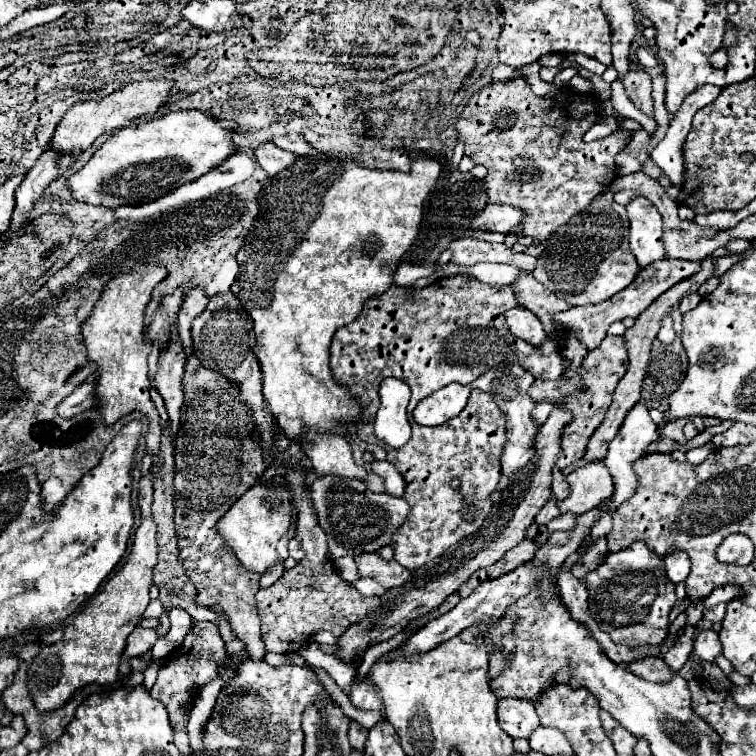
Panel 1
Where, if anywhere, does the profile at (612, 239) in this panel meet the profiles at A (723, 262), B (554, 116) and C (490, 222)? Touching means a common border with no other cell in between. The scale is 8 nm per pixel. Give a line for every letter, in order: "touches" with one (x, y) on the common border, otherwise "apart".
A: apart
B: touches (575, 214)
C: apart

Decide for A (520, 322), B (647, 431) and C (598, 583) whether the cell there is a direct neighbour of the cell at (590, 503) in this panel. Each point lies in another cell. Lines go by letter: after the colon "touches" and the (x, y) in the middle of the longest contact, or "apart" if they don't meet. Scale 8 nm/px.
A: apart
B: touches (612, 480)
C: apart

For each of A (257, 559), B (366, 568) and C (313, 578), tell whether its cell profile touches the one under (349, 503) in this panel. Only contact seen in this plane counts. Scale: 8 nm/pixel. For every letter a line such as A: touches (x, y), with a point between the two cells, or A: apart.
A: apart
B: touches (364, 553)
C: touches (318, 521)

